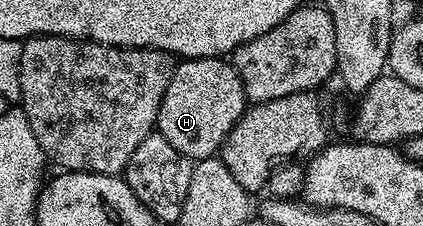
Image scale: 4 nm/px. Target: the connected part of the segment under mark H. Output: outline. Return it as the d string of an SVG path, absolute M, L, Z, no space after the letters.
M218 56L181 59L172 71L170 86L166 86L156 128L178 154L193 162L207 160L219 153L230 130L234 130L238 118L242 118L245 107L244 87L231 62Z

